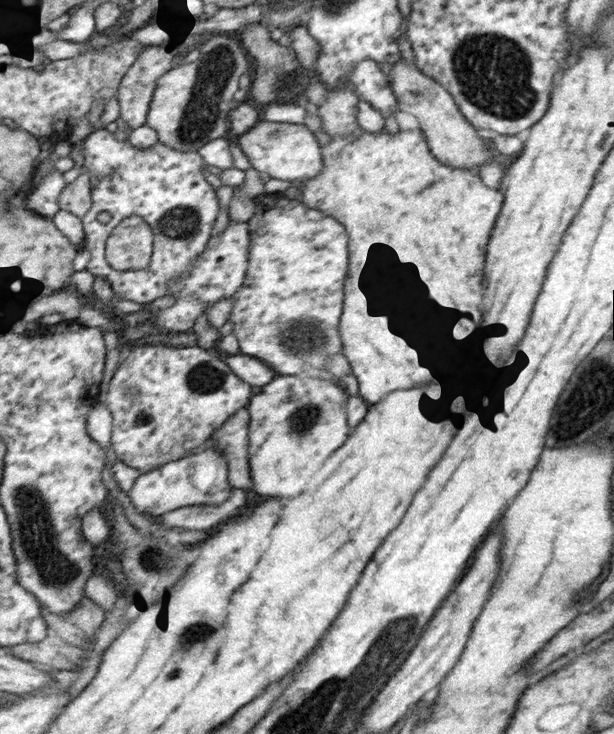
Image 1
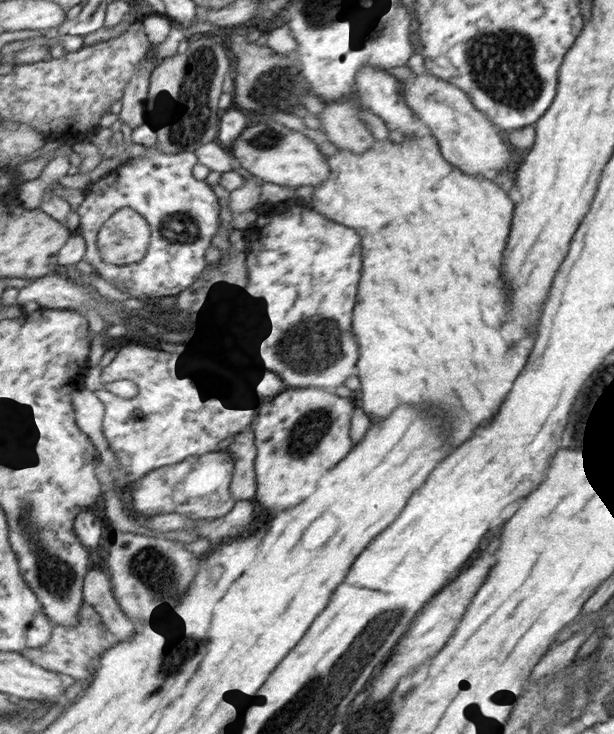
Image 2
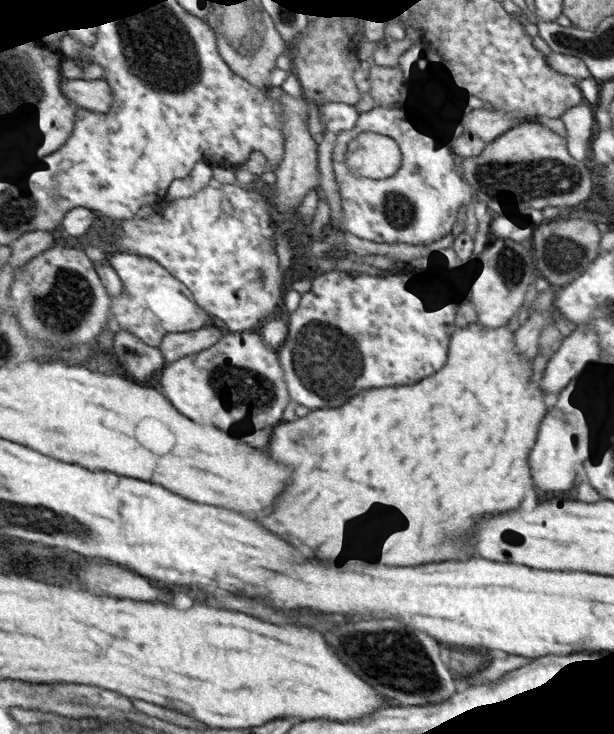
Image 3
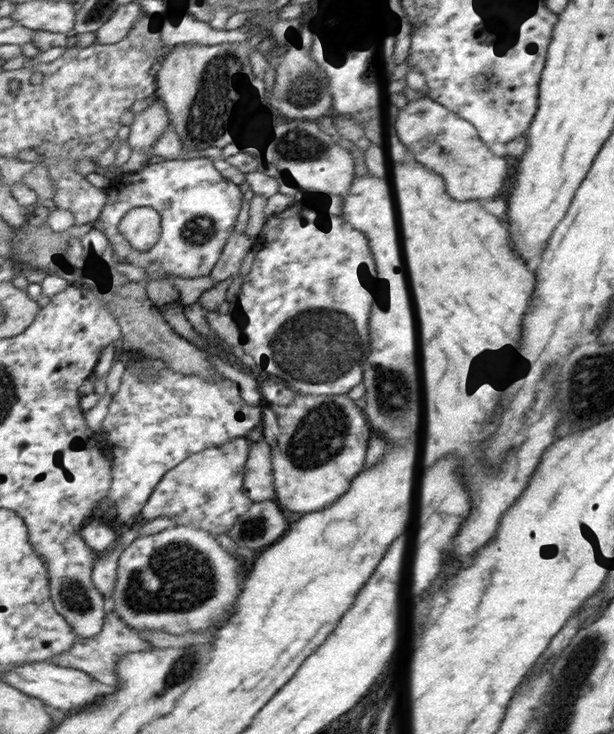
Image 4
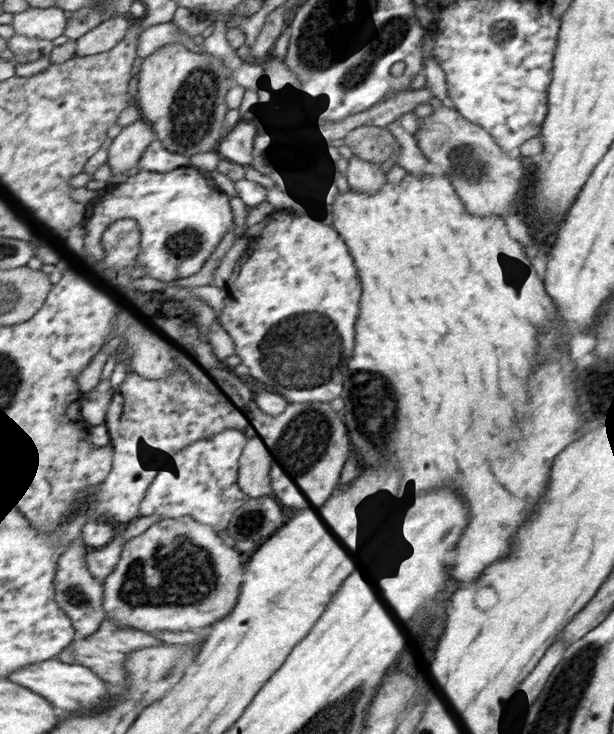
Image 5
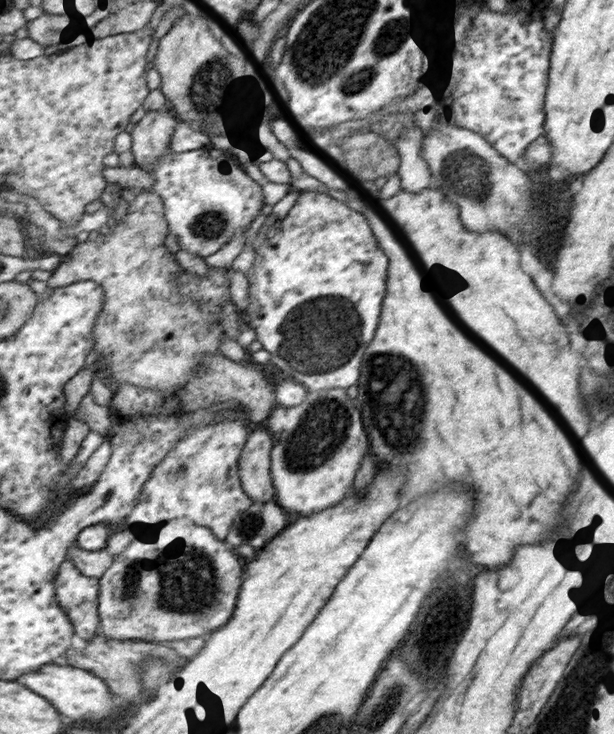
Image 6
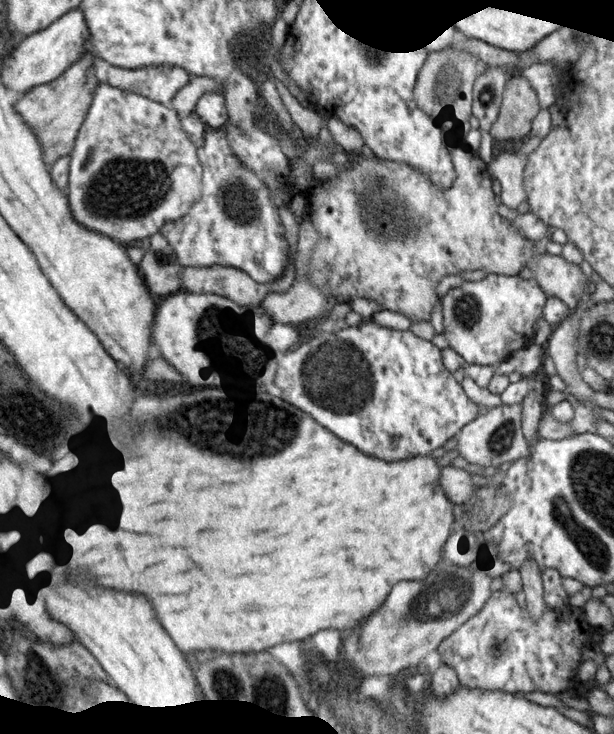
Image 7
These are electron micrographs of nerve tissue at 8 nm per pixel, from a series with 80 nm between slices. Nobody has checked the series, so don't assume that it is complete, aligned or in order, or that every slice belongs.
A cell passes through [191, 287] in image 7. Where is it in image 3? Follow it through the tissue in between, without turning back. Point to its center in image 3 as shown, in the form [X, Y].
[173, 349]

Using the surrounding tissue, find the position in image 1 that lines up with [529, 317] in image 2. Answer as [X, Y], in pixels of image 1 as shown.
[517, 305]

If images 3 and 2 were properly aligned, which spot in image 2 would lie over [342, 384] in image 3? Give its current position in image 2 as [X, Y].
[342, 337]

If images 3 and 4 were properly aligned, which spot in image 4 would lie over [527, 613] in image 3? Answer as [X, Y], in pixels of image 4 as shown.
[605, 243]

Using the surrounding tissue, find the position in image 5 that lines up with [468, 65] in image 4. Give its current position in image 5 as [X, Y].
[480, 66]

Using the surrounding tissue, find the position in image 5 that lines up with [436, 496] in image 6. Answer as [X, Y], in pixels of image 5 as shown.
[416, 515]

